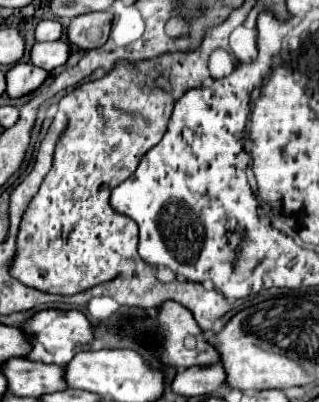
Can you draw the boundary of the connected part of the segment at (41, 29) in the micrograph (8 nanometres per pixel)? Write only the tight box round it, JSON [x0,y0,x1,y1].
[36,20,64,40]

